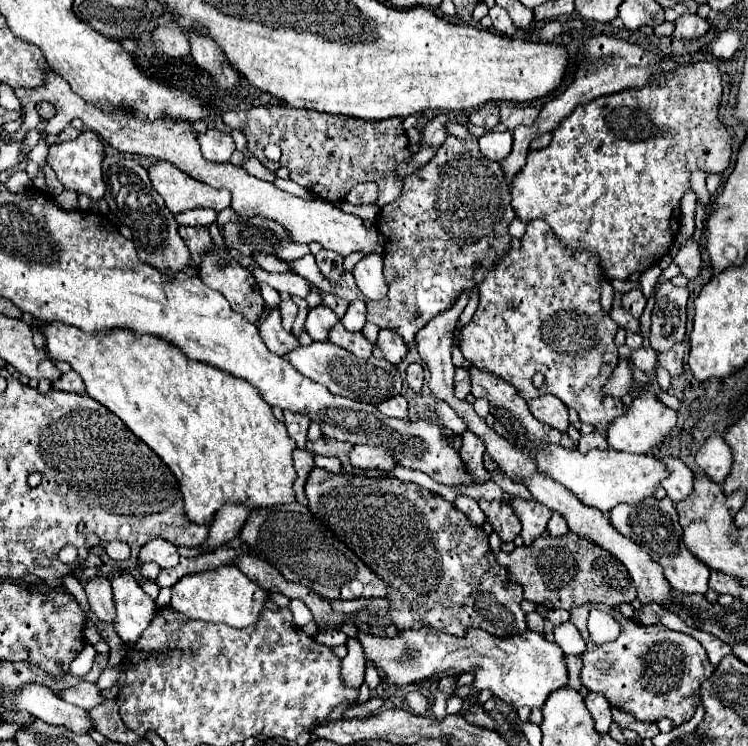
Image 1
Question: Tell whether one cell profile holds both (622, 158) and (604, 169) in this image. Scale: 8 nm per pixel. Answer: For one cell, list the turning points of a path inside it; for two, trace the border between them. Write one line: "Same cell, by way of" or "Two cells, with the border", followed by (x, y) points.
Same cell, by way of (609, 162)

